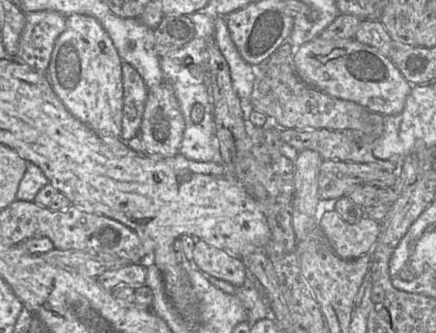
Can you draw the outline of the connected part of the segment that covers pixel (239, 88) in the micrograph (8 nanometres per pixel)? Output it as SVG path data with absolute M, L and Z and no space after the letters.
M217 16L215 19L214 37L229 65L232 86L242 104L247 107L253 93L254 67L240 55L230 36L226 17Z

